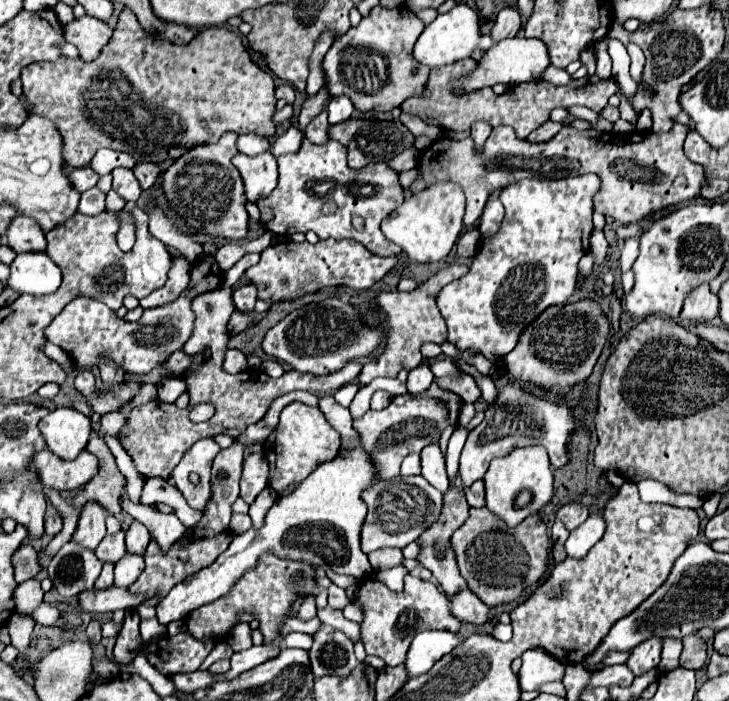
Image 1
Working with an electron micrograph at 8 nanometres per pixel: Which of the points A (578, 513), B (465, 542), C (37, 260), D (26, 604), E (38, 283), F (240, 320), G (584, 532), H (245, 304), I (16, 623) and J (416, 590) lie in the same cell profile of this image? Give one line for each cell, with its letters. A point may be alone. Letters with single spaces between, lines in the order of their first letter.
A
B
C E
D
F
G
H
I
J

